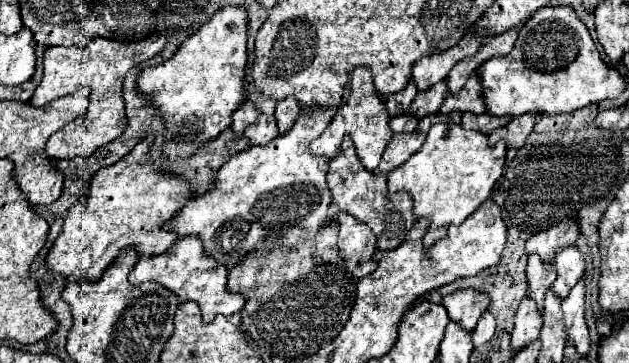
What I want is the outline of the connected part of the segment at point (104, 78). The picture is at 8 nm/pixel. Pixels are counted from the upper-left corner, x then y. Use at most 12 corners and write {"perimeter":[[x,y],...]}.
{"perimeter":[[95,38],[45,50],[33,106],[91,88],[91,108],[47,142],[89,158],[127,126],[123,78],[165,46]]}

